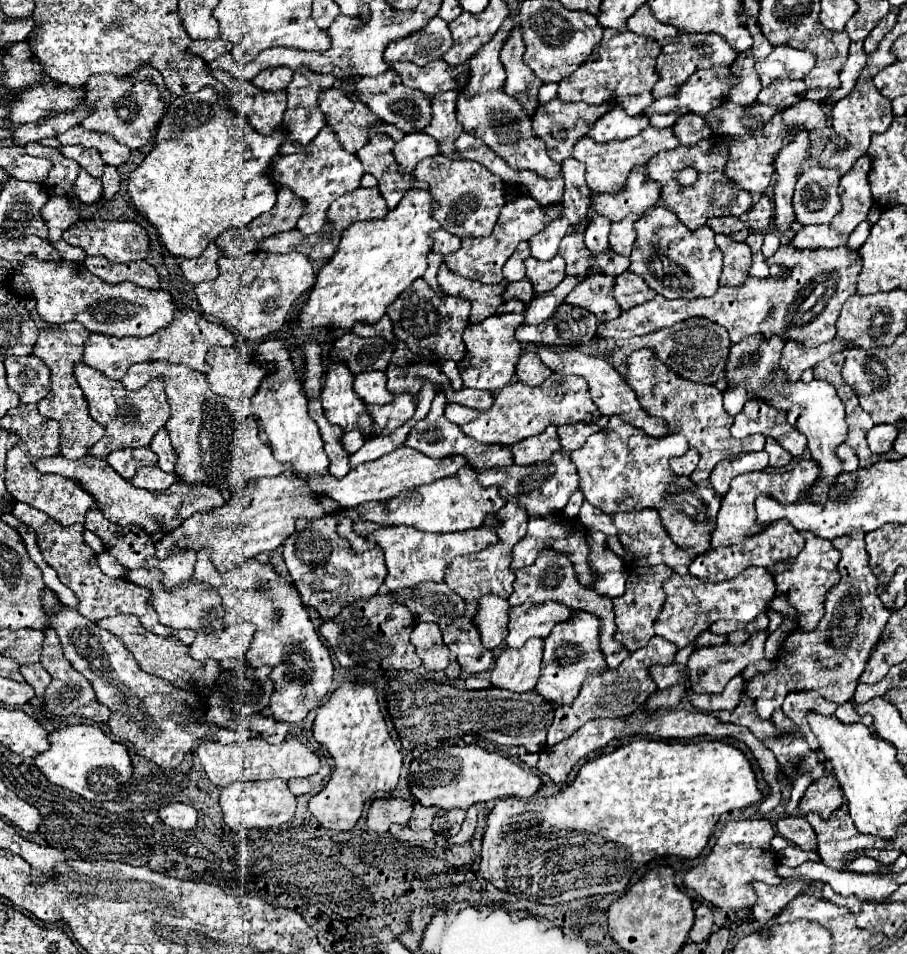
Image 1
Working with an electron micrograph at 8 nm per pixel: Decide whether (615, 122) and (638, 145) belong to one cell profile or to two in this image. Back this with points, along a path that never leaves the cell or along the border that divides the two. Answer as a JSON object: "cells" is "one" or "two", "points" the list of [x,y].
{"cells":"two","points":[[588,135],[595,142],[600,143],[610,142],[611,140],[626,140],[639,135],[650,125]]}

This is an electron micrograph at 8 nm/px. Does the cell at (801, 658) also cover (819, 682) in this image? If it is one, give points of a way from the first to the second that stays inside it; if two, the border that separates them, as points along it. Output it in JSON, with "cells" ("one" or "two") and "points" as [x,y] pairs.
{"cells":"one","points":[[808,667]]}

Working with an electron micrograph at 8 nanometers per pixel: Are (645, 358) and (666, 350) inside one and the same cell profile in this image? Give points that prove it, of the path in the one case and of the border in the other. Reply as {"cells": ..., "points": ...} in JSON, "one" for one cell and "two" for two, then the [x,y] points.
{"cells":"two","points":[[624,377],[624,361],[627,359],[627,356],[635,350],[651,347],[659,357],[659,360],[668,364],[683,378],[719,386]]}

